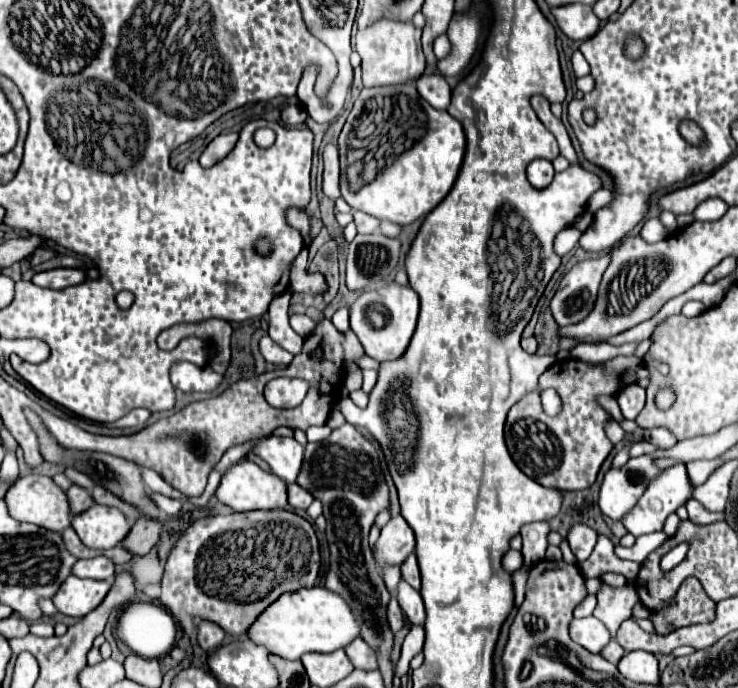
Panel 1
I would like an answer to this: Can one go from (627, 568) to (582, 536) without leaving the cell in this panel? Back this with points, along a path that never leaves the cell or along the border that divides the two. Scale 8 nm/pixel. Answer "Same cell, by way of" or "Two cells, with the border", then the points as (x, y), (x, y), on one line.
Two cells, with the border (579, 563), (584, 562), (584, 560), (587, 560), (593, 554), (599, 535)

